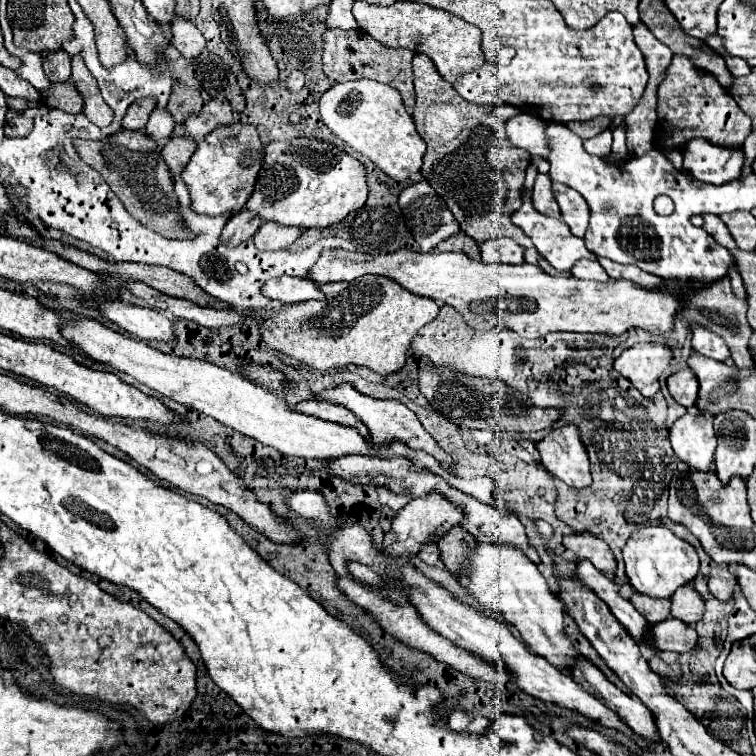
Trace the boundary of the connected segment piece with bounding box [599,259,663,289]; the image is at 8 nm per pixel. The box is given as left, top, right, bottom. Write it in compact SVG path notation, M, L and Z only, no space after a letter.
M599 259L599 263L603 265L603 269L607 271L609 277L613 279L631 279L633 283L639 283L643 289L655 289L655 287L663 287L661 279L655 275L647 275L645 271L639 271L635 265L619 265L615 261L609 259Z

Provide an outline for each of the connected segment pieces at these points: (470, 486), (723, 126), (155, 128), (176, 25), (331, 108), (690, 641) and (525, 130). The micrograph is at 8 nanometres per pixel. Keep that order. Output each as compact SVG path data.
M445 475L447 483L451 483L451 487L475 497L481 503L489 503L489 505L497 505L497 499L493 495L493 479L489 477L475 477L475 479L461 479L455 475Z
M679 53L673 55L671 65L667 67L667 75L663 83L659 83L657 97L659 103L657 103L657 127L655 127L653 145L661 149L683 149L689 139L705 139L719 147L741 149L745 137L751 133L751 119L739 109L735 99L723 91L723 87L717 83L713 75L701 75L695 63L687 55L679 55Z
M153 109L145 131L149 137L153 137L157 143L163 145L171 137L173 127L175 127L175 121L167 109Z
M173 17L171 21L171 31L173 31L173 39L171 45L185 57L185 59L193 59L201 53L201 49L205 47L205 37L201 35L201 31L187 19L183 17Z
M369 79L333 85L321 97L321 117L339 139L369 157L391 179L407 181L411 173L421 169L425 143L419 137L413 119L405 111L399 91L393 87Z
M679 619L661 621L655 627L655 649L659 651L677 651L685 653L697 645L697 631Z
M519 113L517 117L507 121L507 135L515 147L527 149L531 155L547 157L549 143L543 127L543 119L527 113Z

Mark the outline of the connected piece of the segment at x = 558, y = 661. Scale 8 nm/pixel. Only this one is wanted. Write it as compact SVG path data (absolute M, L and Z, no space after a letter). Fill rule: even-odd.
M477 543L475 555L469 555L467 561L471 569L459 577L459 583L477 599L477 603L485 609L501 611L507 623L519 629L531 653L545 657L557 669L569 671L581 653L565 635L563 603L557 595L553 595L537 565L531 563L523 553L515 551L515 547L495 547L483 543Z

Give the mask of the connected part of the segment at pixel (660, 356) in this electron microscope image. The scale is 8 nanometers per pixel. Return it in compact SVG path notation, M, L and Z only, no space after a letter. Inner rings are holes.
M639 343L615 359L615 371L629 379L643 397L659 391L659 377L669 367L671 349L661 343Z

